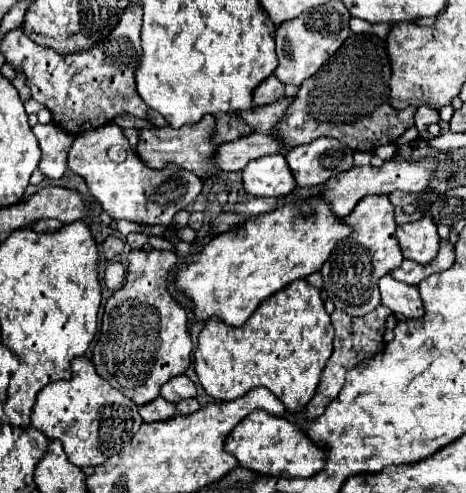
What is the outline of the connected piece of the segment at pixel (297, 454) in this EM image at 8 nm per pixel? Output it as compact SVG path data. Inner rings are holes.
M262 409L252 411L226 439L226 451L232 453L242 467L250 467L262 475L272 477L314 477L322 471L326 463L326 453L322 447L314 445L312 439L300 431L292 421L274 417Z

